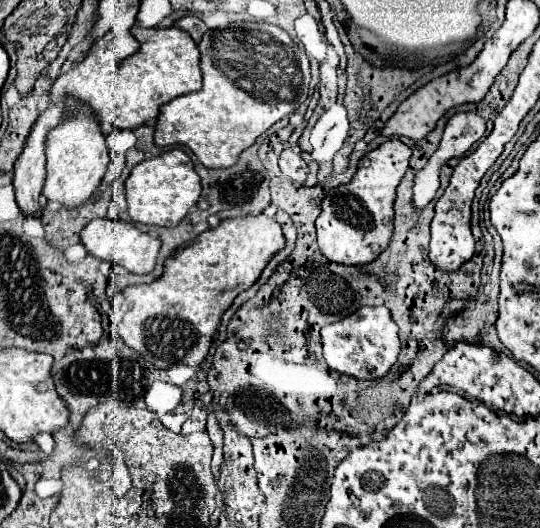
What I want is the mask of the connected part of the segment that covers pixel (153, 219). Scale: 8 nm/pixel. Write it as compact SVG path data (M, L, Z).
M181 148L139 162L131 170L125 188L127 188L127 206L131 220L147 226L167 226L167 228L177 226L201 196L199 176L193 168L191 158Z

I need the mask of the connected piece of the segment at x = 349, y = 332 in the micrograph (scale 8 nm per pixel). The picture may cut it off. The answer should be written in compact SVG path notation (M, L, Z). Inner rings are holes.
M363 306L349 318L325 326L321 330L321 340L323 340L323 356L329 368L345 376L353 376L357 380L383 378L397 362L401 352L399 328L385 306Z

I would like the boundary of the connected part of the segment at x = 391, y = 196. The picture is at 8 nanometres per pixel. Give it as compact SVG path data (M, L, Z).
M399 138L387 140L361 158L359 170L349 184L329 190L323 200L323 210L315 222L319 250L329 262L365 266L377 260L377 256L389 246L393 234L395 188L409 168L409 158L409 146L405 146Z

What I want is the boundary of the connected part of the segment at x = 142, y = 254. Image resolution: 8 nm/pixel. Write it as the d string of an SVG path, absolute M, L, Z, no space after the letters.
M97 218L91 220L83 230L81 230L81 244L87 248L87 252L99 260L107 260L111 264L119 264L127 268L133 274L149 274L155 268L157 254L161 250L159 238L153 238L141 230L135 228L131 222L123 220L109 220L109 218Z

